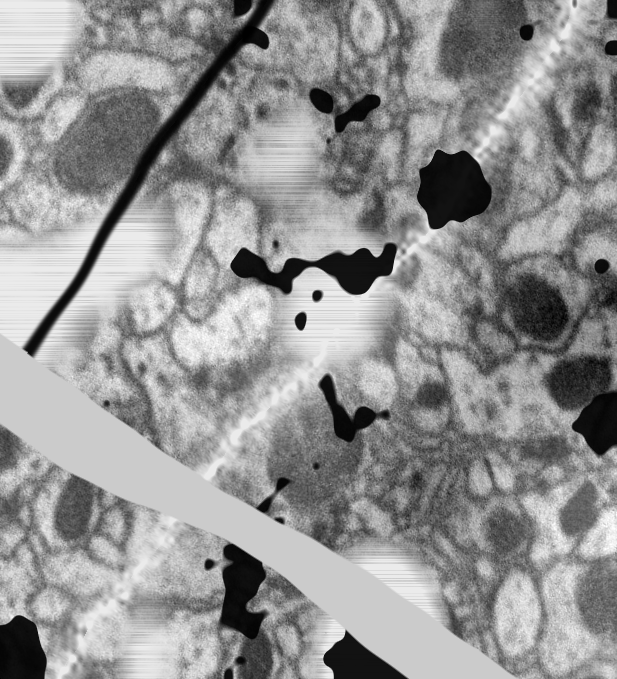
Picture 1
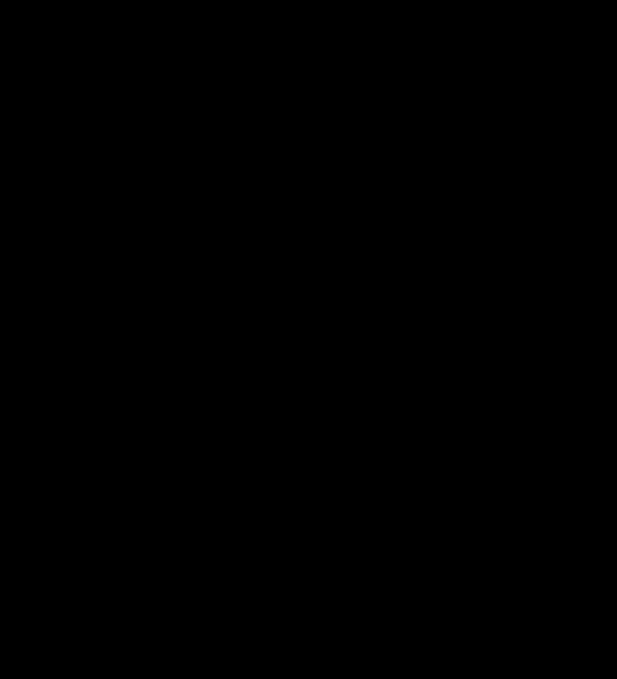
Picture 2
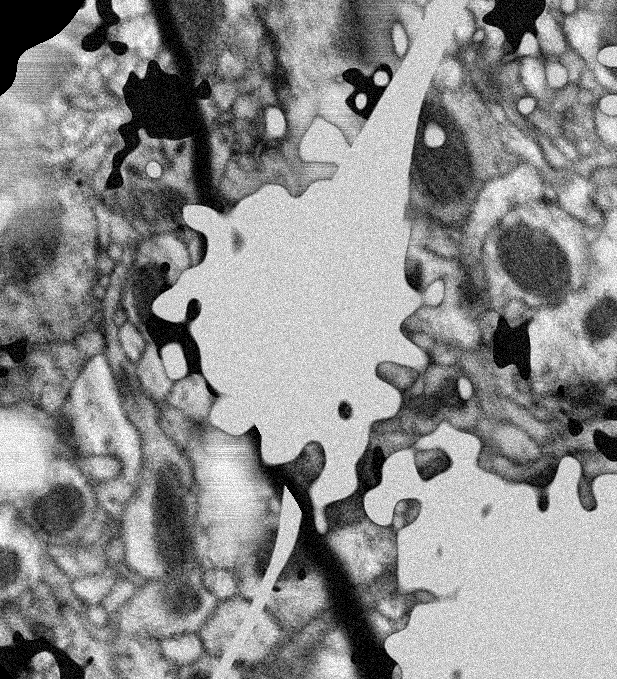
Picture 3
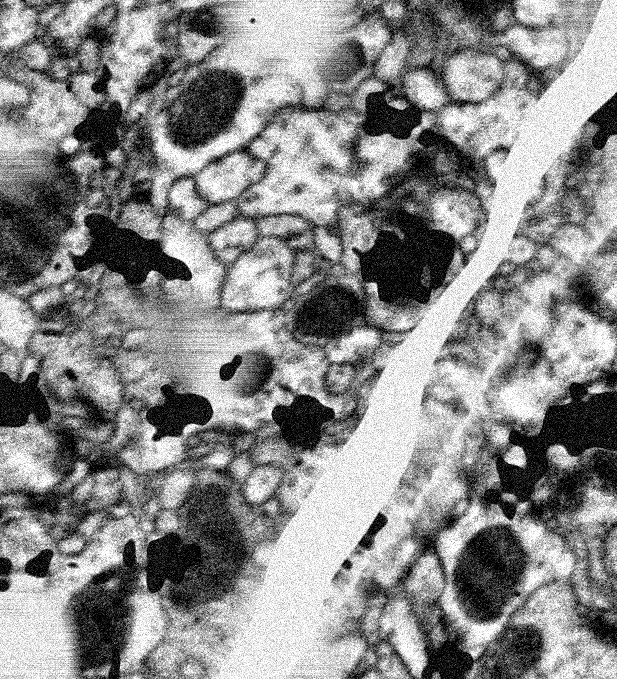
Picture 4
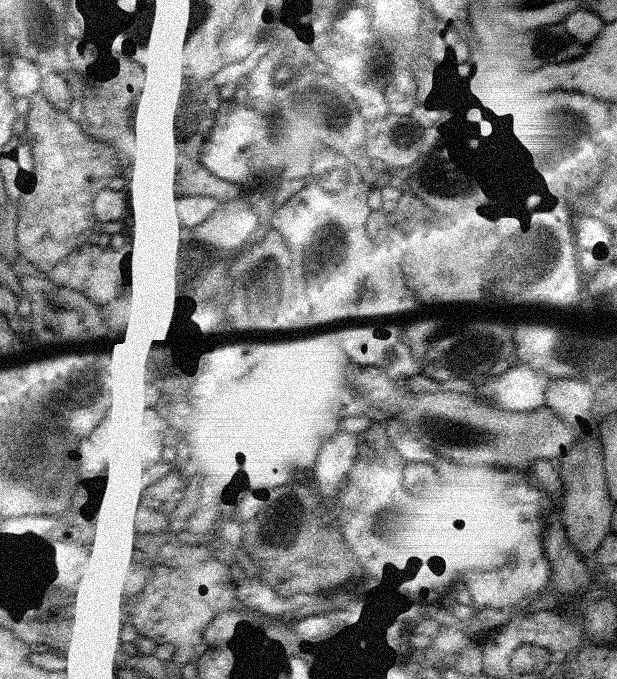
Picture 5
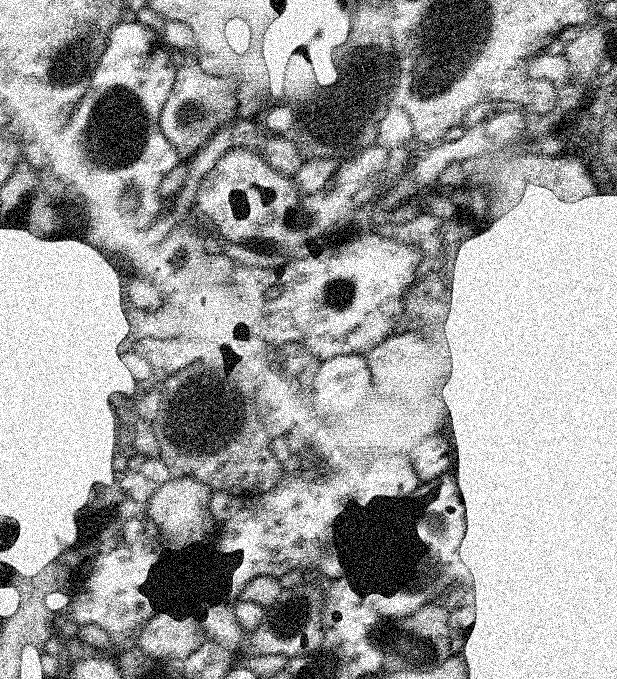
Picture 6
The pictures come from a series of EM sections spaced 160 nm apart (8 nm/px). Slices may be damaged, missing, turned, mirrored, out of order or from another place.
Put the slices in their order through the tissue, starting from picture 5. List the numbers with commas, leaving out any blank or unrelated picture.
5, 3, 1, 6, 4

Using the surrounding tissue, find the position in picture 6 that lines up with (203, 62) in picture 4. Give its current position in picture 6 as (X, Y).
(428, 606)

